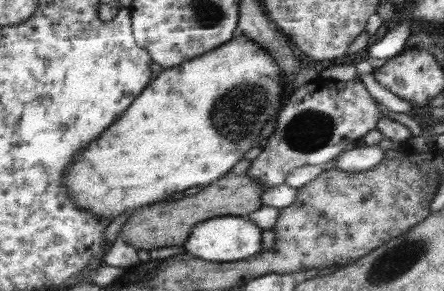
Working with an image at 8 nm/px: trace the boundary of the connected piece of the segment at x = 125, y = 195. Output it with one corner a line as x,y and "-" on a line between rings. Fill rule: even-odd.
244,35
200,57
163,68
128,109
108,126
108,131
104,130
104,135
76,155
76,161
68,167
64,177
72,201
76,207
92,213
92,217
110,221
124,211
158,203
188,187
207,186
218,181
243,160
244,153
252,147
250,139
258,137
268,117
280,109
282,78
284,71
280,71
276,59

